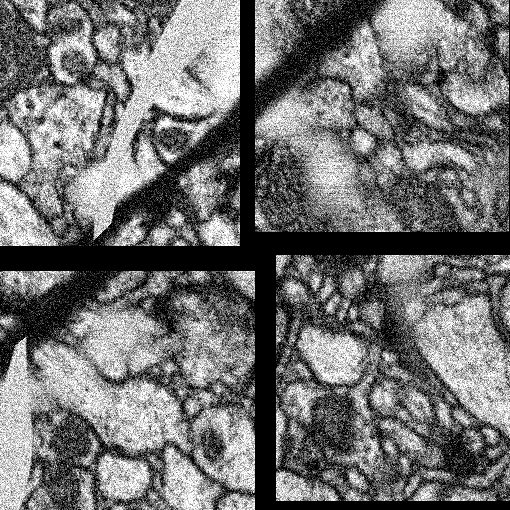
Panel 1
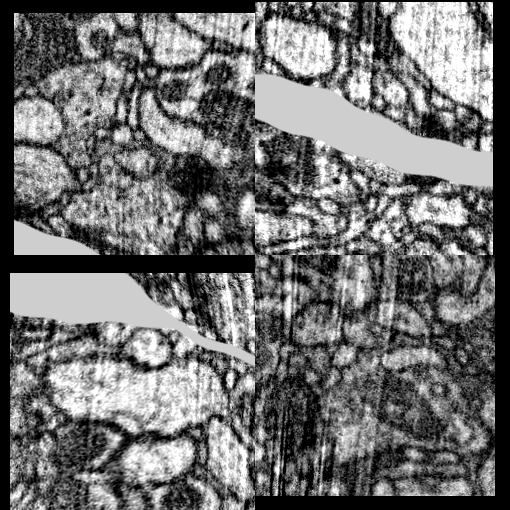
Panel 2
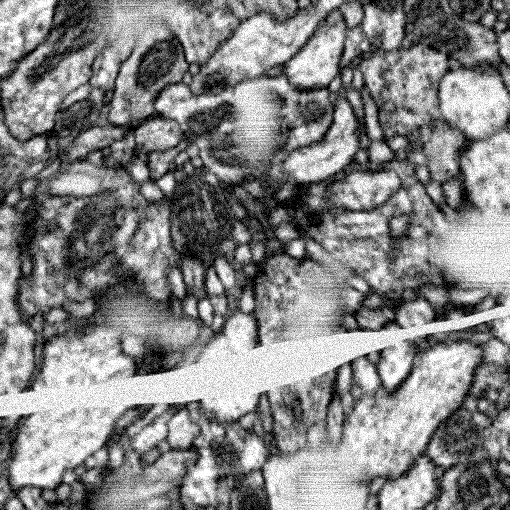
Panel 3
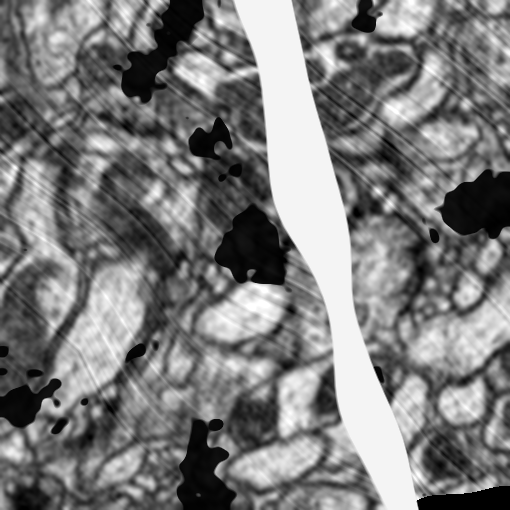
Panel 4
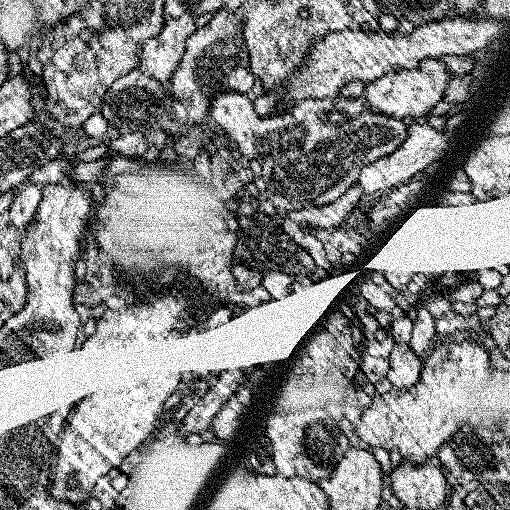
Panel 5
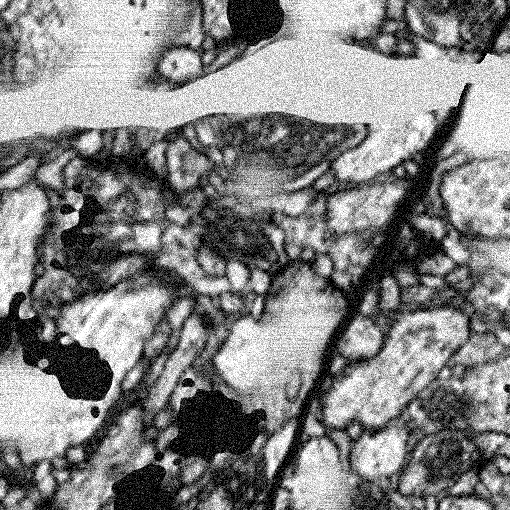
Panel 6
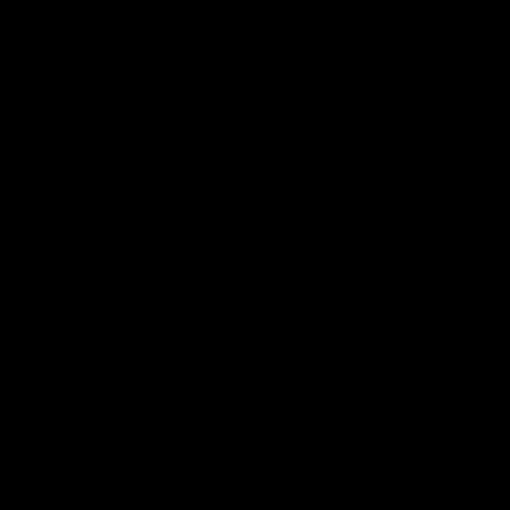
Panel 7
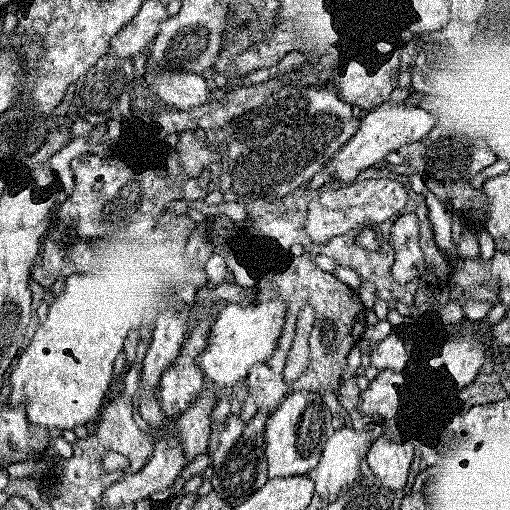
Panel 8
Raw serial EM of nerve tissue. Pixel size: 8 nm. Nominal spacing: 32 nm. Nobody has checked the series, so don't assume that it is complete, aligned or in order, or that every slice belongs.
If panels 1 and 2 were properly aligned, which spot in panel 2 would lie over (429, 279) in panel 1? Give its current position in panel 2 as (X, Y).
(398, 461)

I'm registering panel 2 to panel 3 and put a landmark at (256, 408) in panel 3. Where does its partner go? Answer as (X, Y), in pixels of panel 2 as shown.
(264, 62)

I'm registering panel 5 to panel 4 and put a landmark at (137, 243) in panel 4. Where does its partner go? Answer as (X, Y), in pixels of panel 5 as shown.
(161, 297)

